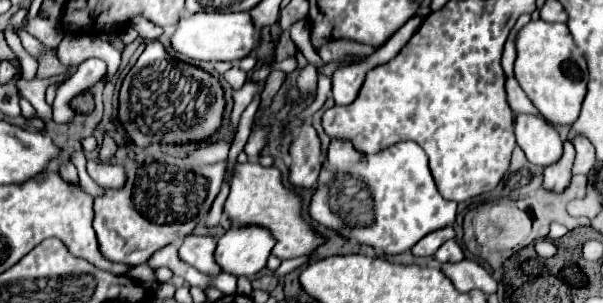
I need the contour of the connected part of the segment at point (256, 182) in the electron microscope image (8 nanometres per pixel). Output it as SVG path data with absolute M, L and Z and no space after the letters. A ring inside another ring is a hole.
M248 160L246 164L236 162L232 172L226 174L226 182L230 194L224 202L224 214L232 226L242 228L254 224L266 228L276 240L272 254L280 260L306 256L316 248L316 244L322 244L322 238L300 218L300 196L280 182L280 172L276 168L264 168L256 160Z

